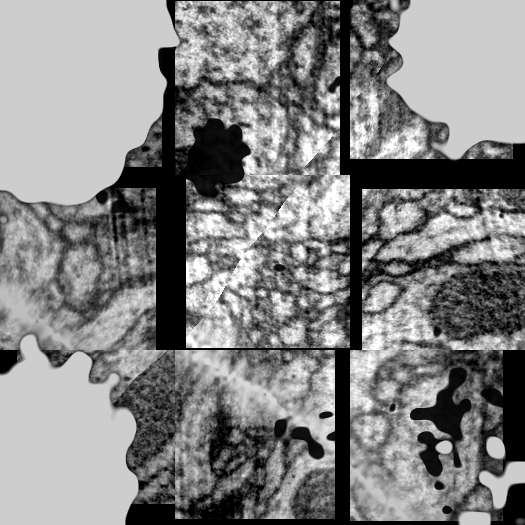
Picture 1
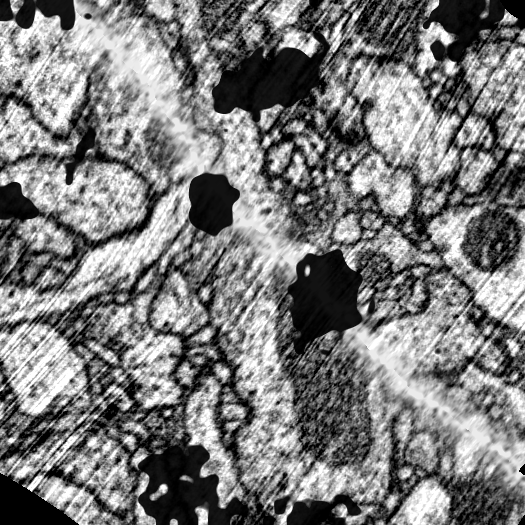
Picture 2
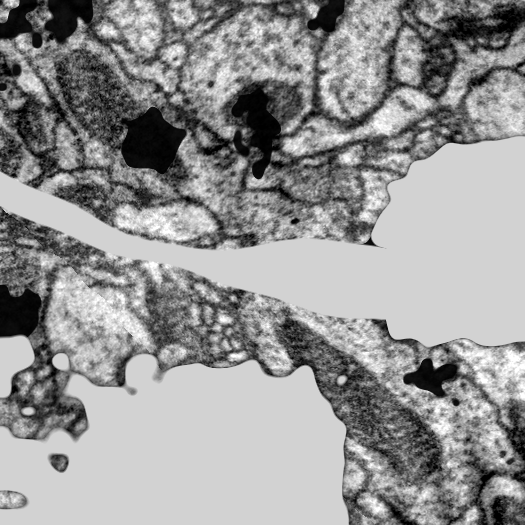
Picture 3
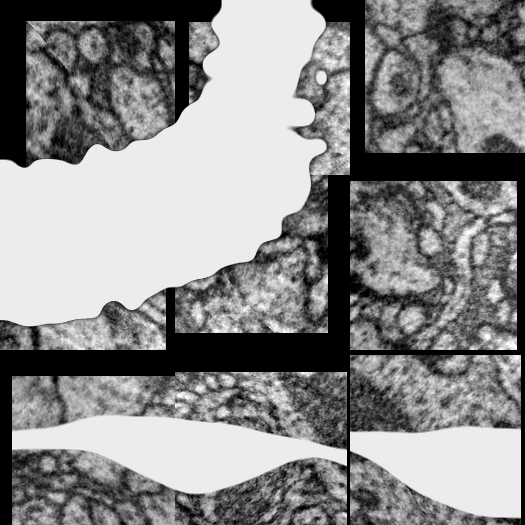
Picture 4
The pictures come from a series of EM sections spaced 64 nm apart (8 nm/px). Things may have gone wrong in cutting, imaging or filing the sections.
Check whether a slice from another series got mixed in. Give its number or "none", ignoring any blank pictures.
none

